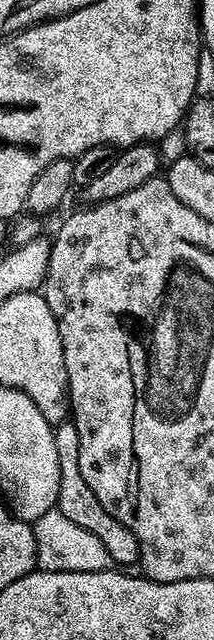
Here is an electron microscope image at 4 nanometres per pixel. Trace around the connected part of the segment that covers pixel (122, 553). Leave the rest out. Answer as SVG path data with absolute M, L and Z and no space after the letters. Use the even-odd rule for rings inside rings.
M74 420L63 421L60 425L54 426L54 430L57 443L57 463L61 467L61 491L57 506L61 515L73 519L73 523L77 523L77 527L85 527L85 531L97 535L97 539L101 539L105 551L109 551L111 560L116 566L131 567L127 566L131 564L134 566L139 560L137 535L133 535L133 531L129 531L129 527L125 527L125 523L117 523L117 519L113 519L113 515L109 515L109 511L105 511L105 507L101 507L101 503L97 503L97 495L93 495L89 483L85 483L84 477L81 476L81 463L79 462L81 439L77 435Z

